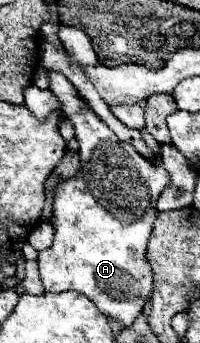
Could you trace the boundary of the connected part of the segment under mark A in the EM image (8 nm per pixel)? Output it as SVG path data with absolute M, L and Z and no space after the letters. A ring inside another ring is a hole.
M50 72L52 92L58 96L64 114L72 120L76 128L76 138L80 148L86 148L86 158L82 158L82 170L86 170L86 180L82 176L72 176L56 186L54 194L54 244L42 250L38 256L40 276L46 292L68 292L76 290L88 296L102 314L118 320L122 326L132 326L134 318L144 310L146 300L152 294L152 272L146 258L146 242L152 232L152 222L158 214L156 200L160 192L168 186L168 172L162 164L152 166L142 158L128 142L118 140L118 136L78 98L76 88L58 72Z

